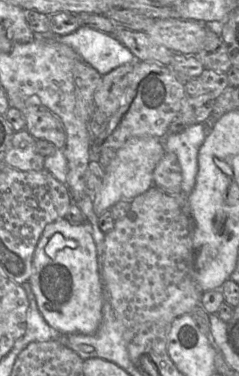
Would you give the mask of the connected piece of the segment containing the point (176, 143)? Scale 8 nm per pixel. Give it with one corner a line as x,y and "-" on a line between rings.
205,124
188,126
178,134
167,134
164,148
177,156
182,171
182,193
188,196
195,187
198,154
207,135

